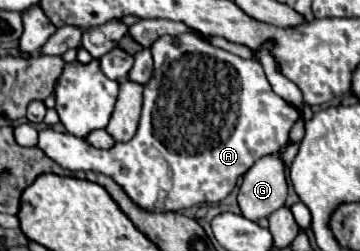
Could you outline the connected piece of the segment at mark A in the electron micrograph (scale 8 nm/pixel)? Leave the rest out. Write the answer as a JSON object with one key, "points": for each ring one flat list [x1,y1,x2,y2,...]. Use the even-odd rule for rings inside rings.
{"points":[[196,33,162,35,152,45,154,71,144,85,144,105,136,135,128,143,116,143,112,149,96,149,88,141,54,129,40,131,40,149,58,165,70,171,98,171,110,175,128,197,148,211,188,209,224,199,236,181,264,155,282,151,288,133,300,117,298,109,278,97,258,61,240,59,224,49,212,47]]}

